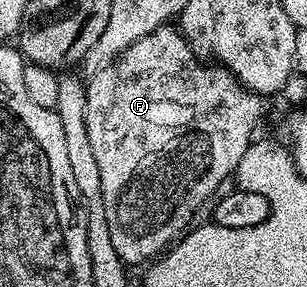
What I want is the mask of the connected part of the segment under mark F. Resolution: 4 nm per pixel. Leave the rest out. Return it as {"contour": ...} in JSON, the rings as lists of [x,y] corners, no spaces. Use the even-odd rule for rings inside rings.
{"contour":[[[163,26],[152,30],[150,34],[136,42],[132,42],[132,46],[128,46],[119,56],[108,61],[103,68],[93,72],[86,84],[88,142],[92,144],[92,155],[96,158],[96,166],[100,168],[104,210],[108,214],[108,234],[112,234],[112,246],[116,246],[116,254],[127,265],[133,266],[133,264],[140,263],[141,260],[149,261],[151,258],[157,257],[171,241],[181,237],[187,231],[188,225],[191,223],[189,220],[197,214],[198,207],[206,199],[209,201],[219,191],[217,188],[230,175],[233,177],[237,173],[240,158],[244,158],[244,150],[250,148],[255,139],[254,131],[257,130],[258,123],[262,120],[263,97],[259,93],[252,92],[249,88],[243,88],[229,68],[221,66],[205,68],[204,65],[198,63],[202,62],[189,42],[182,36],[181,31],[174,26]]]}

